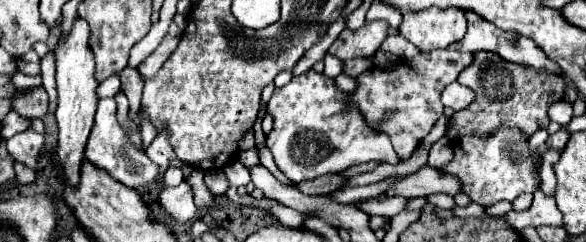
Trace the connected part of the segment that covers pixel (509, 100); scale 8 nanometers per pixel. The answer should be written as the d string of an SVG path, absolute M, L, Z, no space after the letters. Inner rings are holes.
M491 51L473 53L471 65L459 73L457 81L475 93L475 101L451 117L447 127L447 137L451 141L457 141L465 135L489 137L499 127L517 127L525 137L531 137L535 131L545 129L551 123L547 111L553 103L565 99L567 89L567 81L561 75L503 61Z

